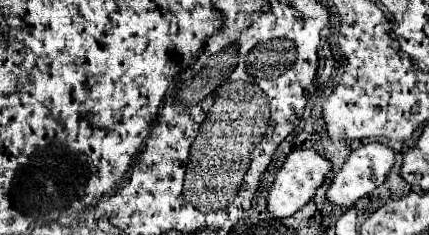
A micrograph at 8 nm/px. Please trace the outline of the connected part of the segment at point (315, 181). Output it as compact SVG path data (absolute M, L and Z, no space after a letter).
M296 149L286 157L286 163L282 165L282 169L278 171L274 185L270 189L268 195L268 211L274 217L290 217L294 215L298 209L302 209L314 195L316 189L324 183L326 175L332 171L332 163L320 155L316 149Z

